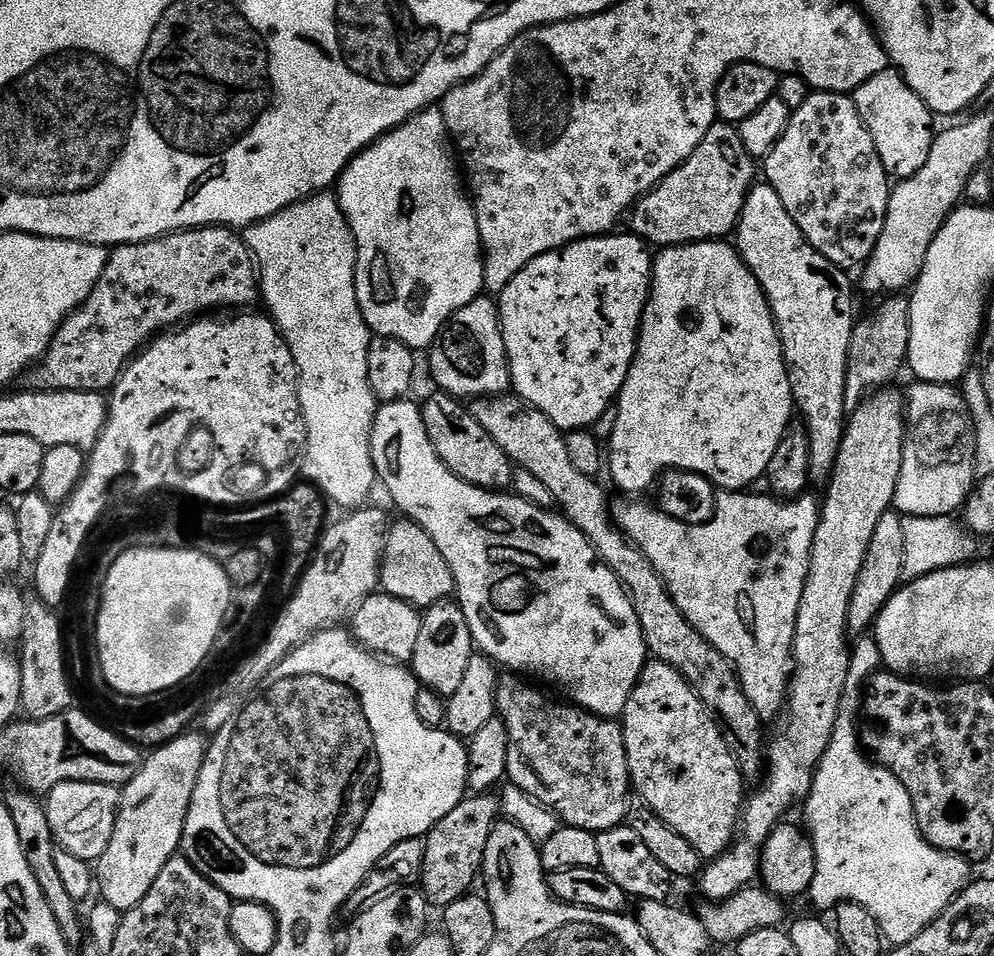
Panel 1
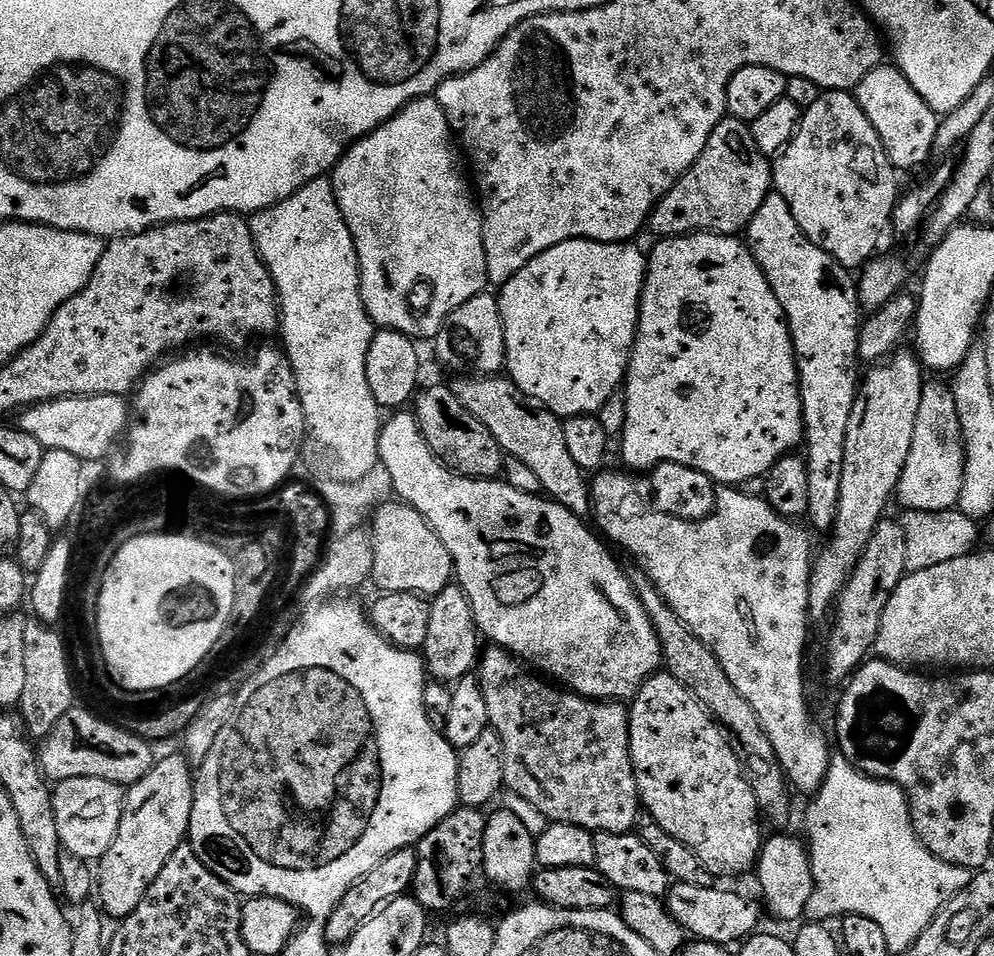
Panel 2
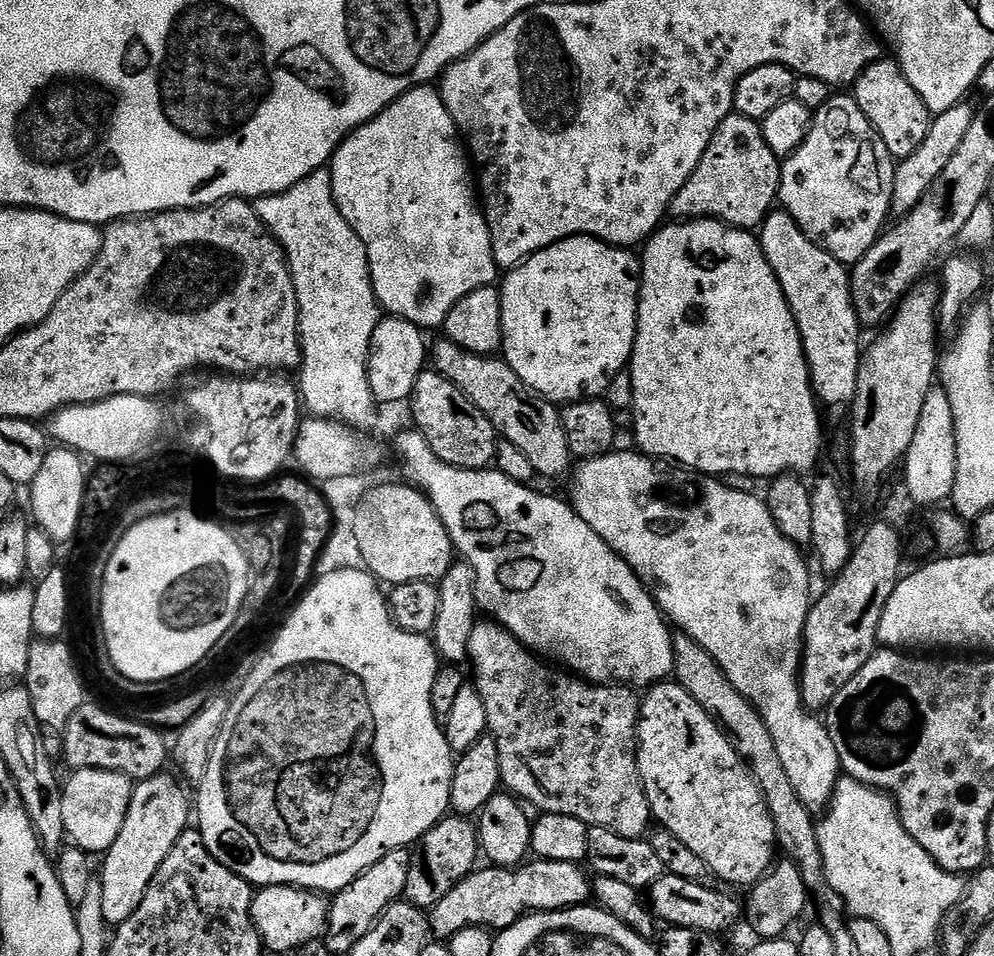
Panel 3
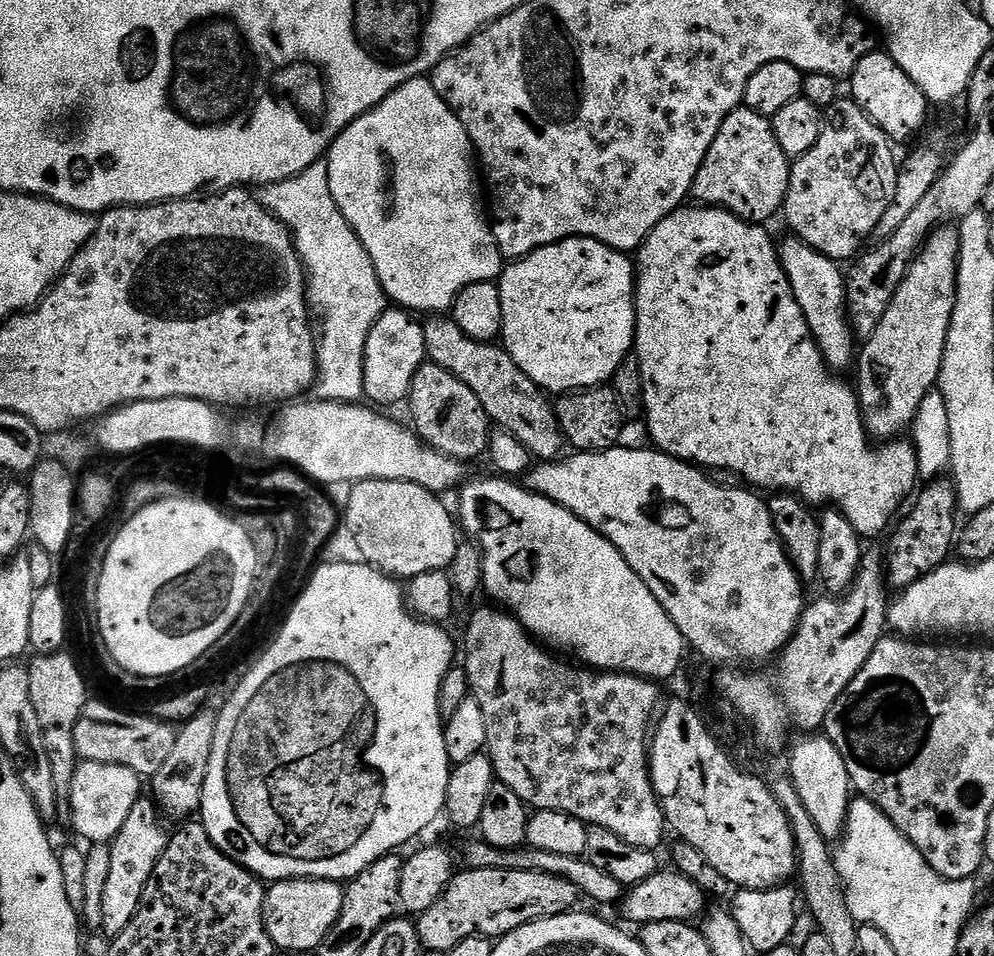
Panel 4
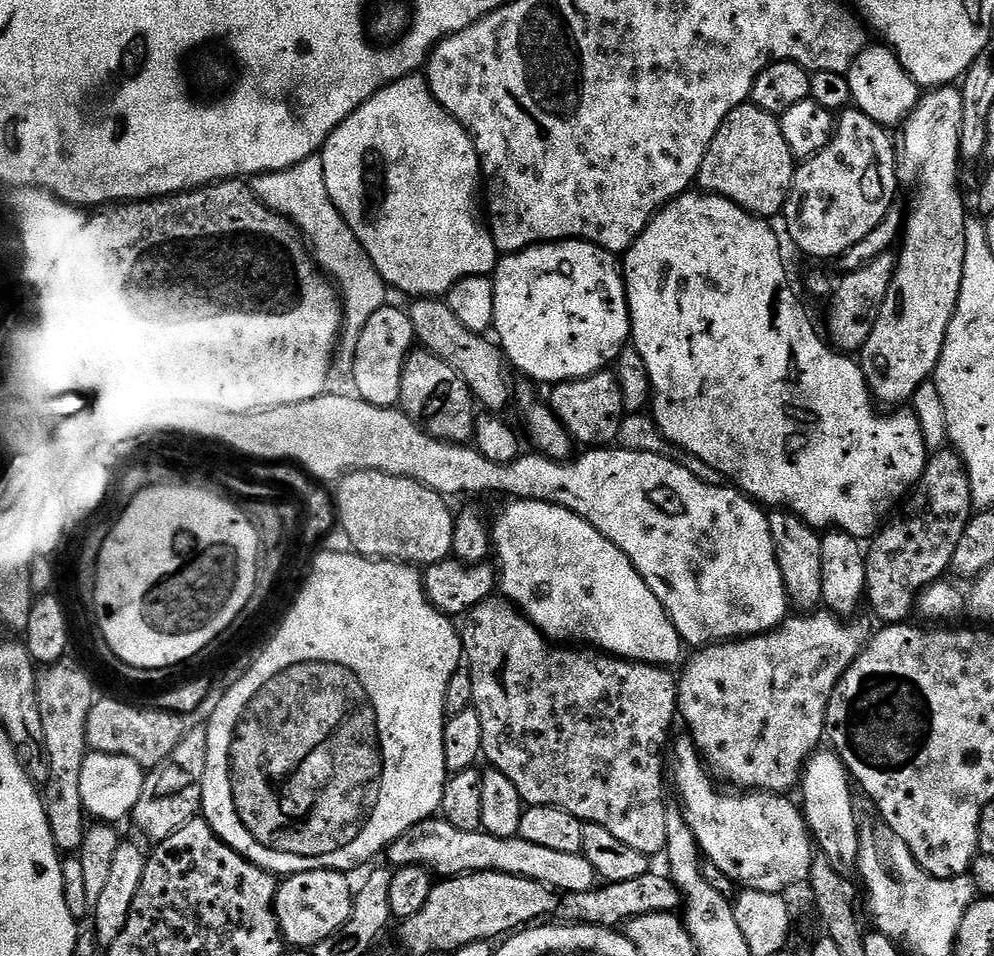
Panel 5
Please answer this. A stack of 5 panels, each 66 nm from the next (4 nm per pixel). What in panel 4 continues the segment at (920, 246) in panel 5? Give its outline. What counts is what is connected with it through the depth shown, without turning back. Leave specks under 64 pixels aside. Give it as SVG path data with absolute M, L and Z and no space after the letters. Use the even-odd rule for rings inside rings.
M956 226L933 228L924 245L920 247L920 251L912 259L908 273L902 278L886 314L882 314L882 322L878 322L874 334L863 341L864 349L861 352L859 349L860 413L864 419L864 429L868 431L869 437L877 441L888 442L907 433L911 429L912 419L918 414L918 406L922 406L922 398L926 398L926 394L937 387L939 371L942 370L943 351L946 350L947 331L950 330L951 315L955 310L958 266L958 228Z

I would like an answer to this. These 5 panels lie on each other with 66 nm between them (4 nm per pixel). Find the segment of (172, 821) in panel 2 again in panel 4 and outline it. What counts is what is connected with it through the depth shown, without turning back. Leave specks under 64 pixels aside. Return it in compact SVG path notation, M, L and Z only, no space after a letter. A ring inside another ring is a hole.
M141 798L137 802L126 822L122 823L122 828L110 841L110 878L106 878L106 891L102 893L102 932L109 938L115 938L126 930L126 926L130 926L146 890L146 882L150 882L150 874L154 874L154 866L158 866L158 858L162 858L170 839L159 807L147 799Z

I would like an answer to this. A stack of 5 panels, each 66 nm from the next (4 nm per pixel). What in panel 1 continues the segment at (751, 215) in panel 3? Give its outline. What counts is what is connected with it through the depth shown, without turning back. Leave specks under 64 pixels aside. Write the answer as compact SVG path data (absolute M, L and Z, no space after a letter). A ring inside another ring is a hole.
M723 122L712 124L706 138L698 142L698 150L694 150L694 154L690 154L690 158L686 158L686 162L682 162L678 170L662 178L662 182L658 182L658 186L647 192L632 209L631 235L643 238L657 249L673 248L679 244L696 244L699 240L720 240L731 237L746 206L748 192L757 180L757 161L746 150L746 146L742 146L739 127Z

